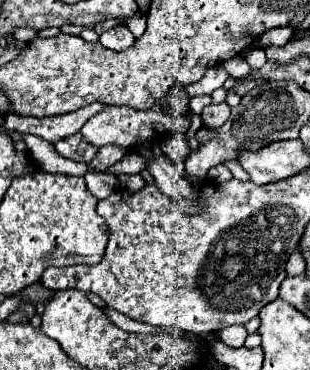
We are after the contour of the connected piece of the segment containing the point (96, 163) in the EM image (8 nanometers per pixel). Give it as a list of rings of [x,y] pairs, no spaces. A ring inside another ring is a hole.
[[[108,144],[108,146],[104,146],[104,148],[98,150],[98,154],[96,154],[96,158],[90,162],[90,166],[92,166],[96,172],[98,172],[98,170],[104,172],[104,170],[110,168],[112,164],[116,164],[124,154],[126,154],[124,148],[114,146],[114,144]]]

